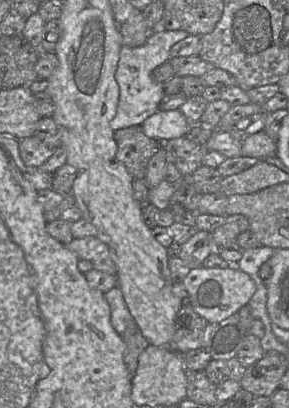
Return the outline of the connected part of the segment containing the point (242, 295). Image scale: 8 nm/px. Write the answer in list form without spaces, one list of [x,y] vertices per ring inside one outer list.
[[[238,265],[229,268],[205,268],[203,266],[191,269],[183,284],[189,294],[190,304],[201,317],[210,324],[221,322],[246,306],[254,293],[256,284]]]

